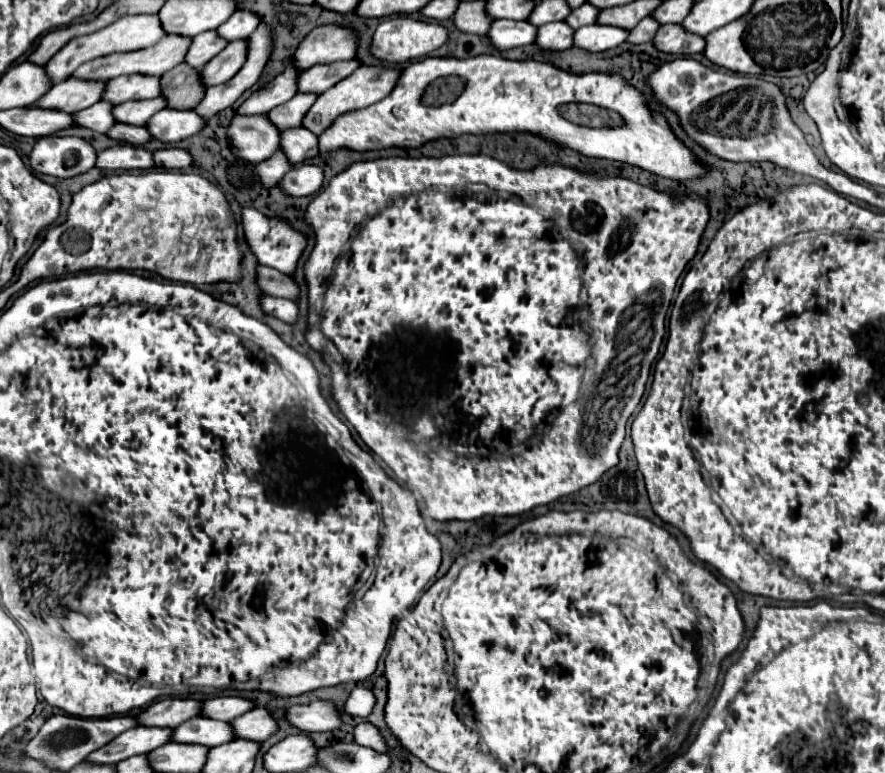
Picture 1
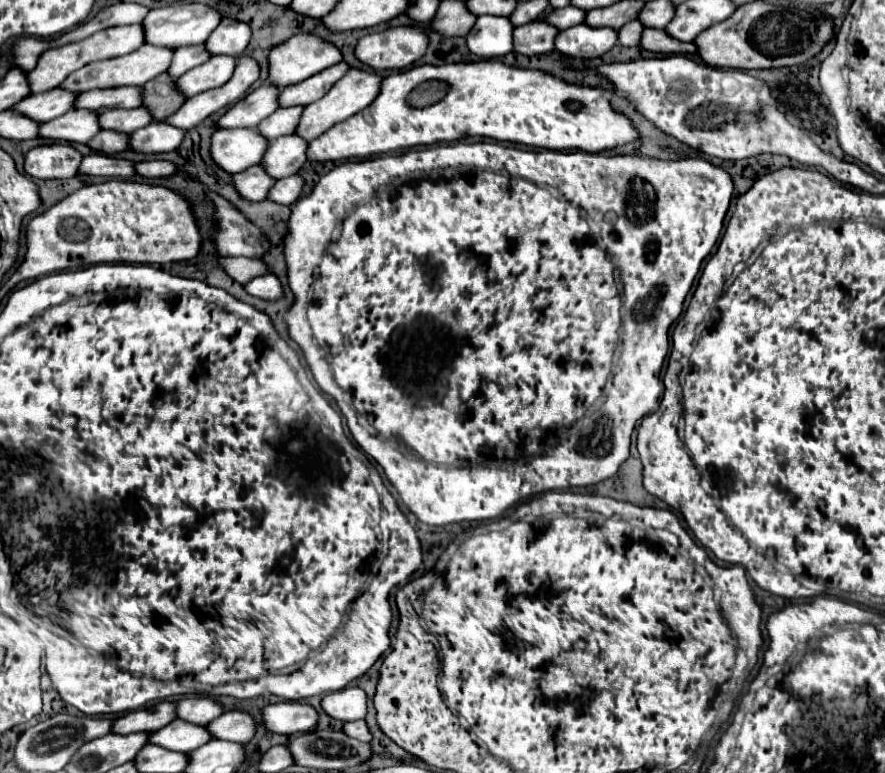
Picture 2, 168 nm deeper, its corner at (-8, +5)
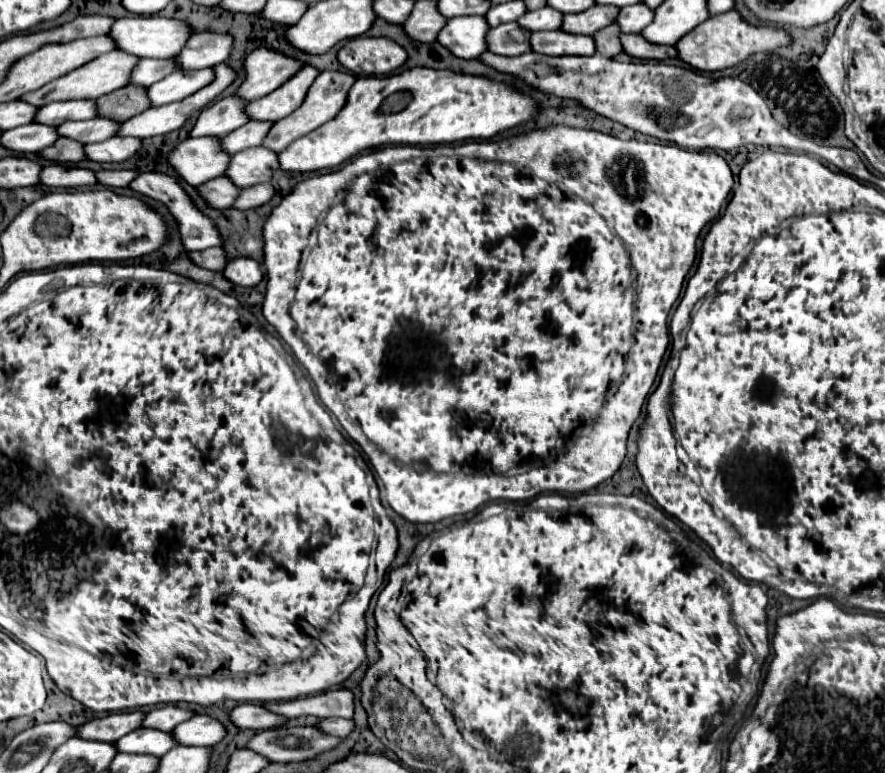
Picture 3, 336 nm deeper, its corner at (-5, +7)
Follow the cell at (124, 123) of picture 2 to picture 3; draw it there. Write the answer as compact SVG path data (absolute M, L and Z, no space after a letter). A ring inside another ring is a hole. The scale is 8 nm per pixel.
M94 117L88 121L70 121L62 123L58 131L62 131L62 137L72 137L82 143L98 143L104 139L114 137L120 131L118 121L114 119L104 119L104 117Z

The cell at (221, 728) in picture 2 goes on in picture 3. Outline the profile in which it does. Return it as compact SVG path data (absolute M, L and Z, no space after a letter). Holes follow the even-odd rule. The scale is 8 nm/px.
M194 715L194 719L180 723L172 733L180 745L212 747L212 745L218 745L226 737L226 727L214 717Z

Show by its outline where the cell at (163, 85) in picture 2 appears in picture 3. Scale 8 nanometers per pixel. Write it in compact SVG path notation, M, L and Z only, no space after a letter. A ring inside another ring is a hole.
M126 85L118 91L112 91L110 95L104 95L96 103L98 103L100 117L118 119L120 123L152 107L146 87L140 87L140 85Z

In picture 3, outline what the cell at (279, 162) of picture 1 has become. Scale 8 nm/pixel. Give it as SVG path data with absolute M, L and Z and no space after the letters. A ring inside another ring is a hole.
M222 175L218 179L210 179L210 183L204 183L198 187L200 193L206 197L206 201L212 207L218 209L230 209L234 205L234 201L240 197L242 187L238 187L230 177Z

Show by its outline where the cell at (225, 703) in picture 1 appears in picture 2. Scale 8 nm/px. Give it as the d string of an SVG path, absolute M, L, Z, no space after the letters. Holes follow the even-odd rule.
M189 697L181 699L175 707L177 719L183 719L193 725L207 725L223 713L223 707L209 697Z

